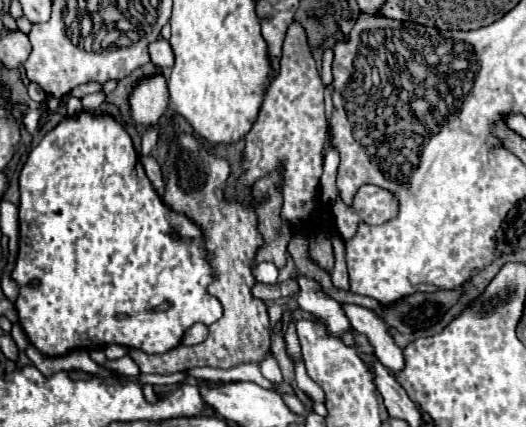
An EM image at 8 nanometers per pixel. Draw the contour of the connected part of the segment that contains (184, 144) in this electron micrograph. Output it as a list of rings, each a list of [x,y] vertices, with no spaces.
[[[181,132],[175,140],[169,142],[165,170],[167,180],[163,200],[171,210],[189,216],[203,228],[209,260],[217,274],[217,280],[207,286],[207,292],[221,300],[225,312],[215,324],[209,326],[209,336],[201,344],[179,344],[165,354],[129,350],[129,356],[145,374],[173,374],[205,366],[229,369],[243,362],[261,362],[269,350],[269,314],[267,304],[251,294],[251,288],[257,284],[253,274],[253,258],[255,252],[263,246],[263,236],[257,230],[257,214],[247,202],[225,198],[227,178],[231,172],[229,162],[209,154],[195,134]]]

